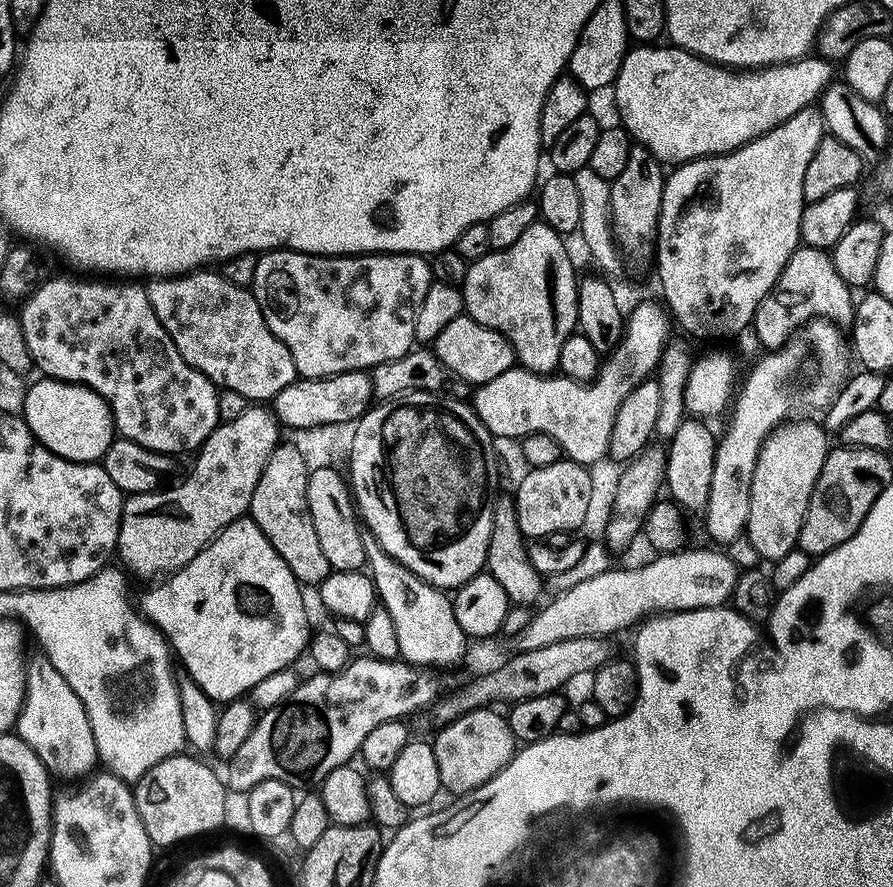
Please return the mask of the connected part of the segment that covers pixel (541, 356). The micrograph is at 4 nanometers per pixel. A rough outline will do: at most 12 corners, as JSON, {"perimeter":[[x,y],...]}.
{"perimeter":[[531,224],[471,261],[464,311],[557,371],[552,263],[565,237]]}

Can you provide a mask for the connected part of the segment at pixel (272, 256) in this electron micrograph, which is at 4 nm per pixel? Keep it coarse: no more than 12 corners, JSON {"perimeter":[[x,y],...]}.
{"perimeter":[[277,248],[250,291],[297,373],[413,351],[420,254]]}

